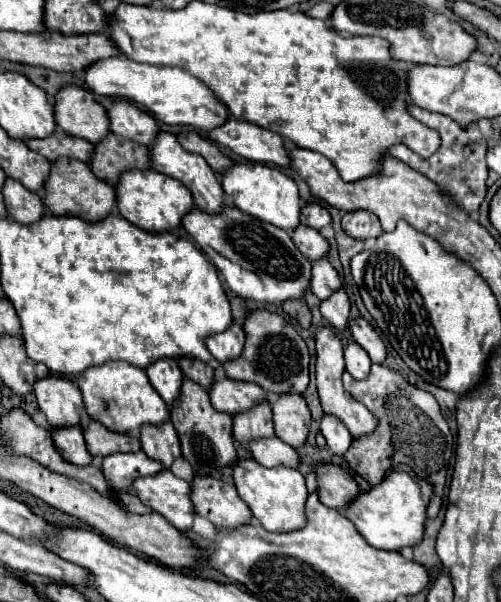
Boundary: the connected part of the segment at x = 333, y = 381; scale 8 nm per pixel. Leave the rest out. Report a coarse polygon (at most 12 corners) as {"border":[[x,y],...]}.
{"border":[[335,329],[315,331],[315,379],[325,413],[353,437],[377,419],[341,383],[343,345]]}

